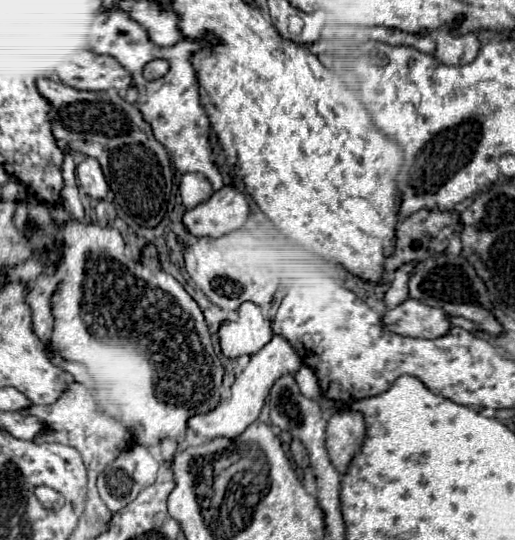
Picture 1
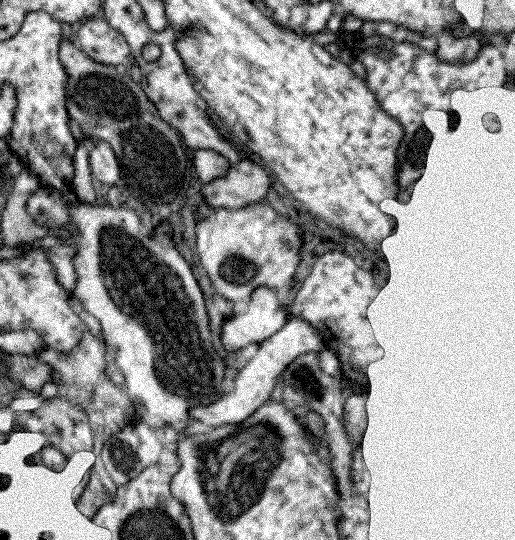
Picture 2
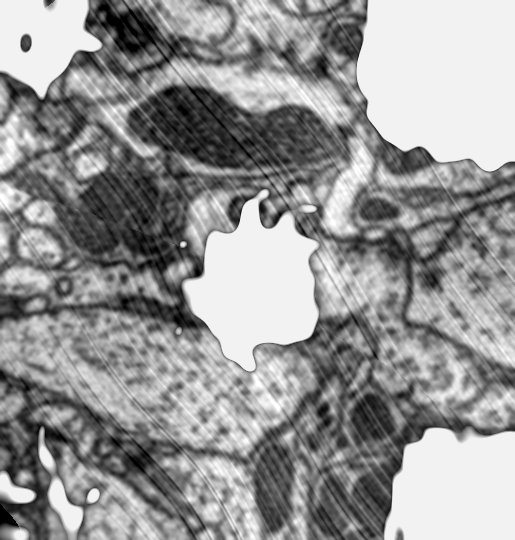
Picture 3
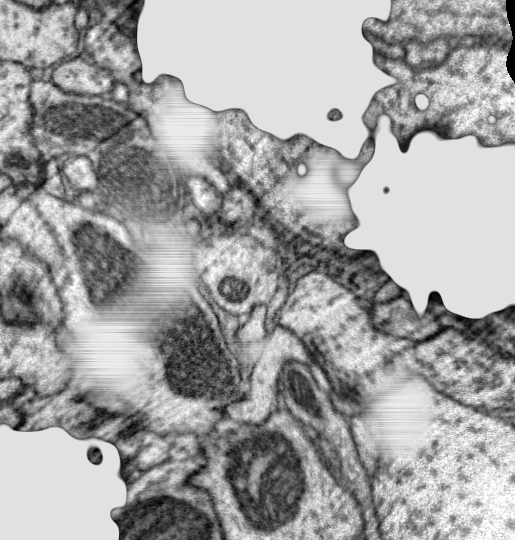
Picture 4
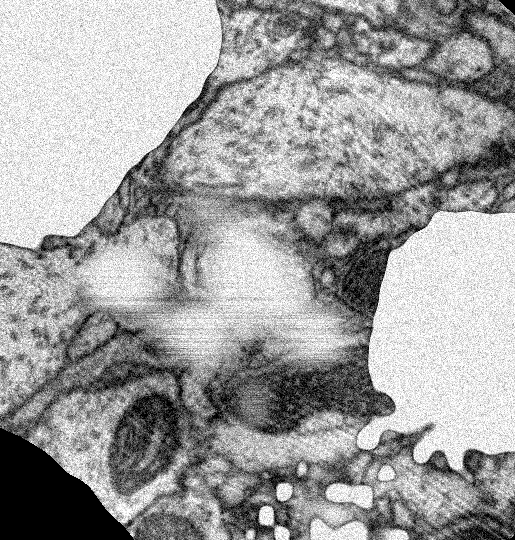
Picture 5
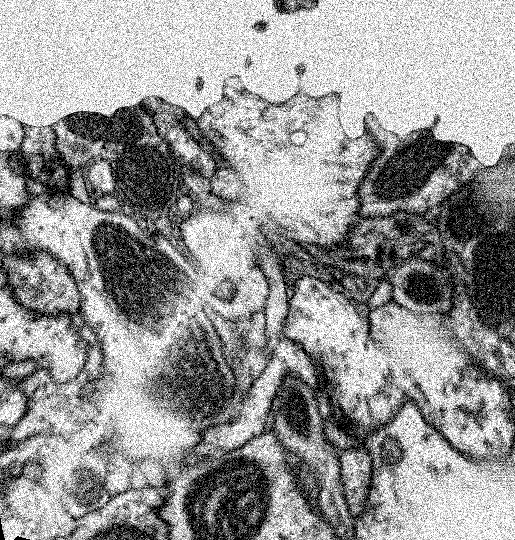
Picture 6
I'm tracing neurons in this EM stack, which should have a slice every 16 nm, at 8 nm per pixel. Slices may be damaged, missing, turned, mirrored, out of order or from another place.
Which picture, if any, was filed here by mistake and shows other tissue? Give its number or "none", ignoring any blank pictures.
none

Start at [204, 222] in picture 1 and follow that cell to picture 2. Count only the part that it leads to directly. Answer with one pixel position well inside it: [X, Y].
[247, 183]

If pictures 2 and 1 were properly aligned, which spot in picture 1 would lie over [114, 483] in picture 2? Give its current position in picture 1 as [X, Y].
[110, 510]

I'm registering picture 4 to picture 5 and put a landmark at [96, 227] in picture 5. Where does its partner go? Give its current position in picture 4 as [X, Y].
[401, 339]

